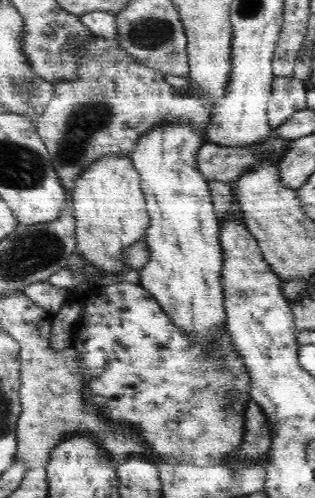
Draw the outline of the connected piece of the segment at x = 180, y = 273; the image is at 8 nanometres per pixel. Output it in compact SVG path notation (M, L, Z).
M192 122L157 123L136 142L130 158L141 177L150 219L143 237L150 258L139 270L138 284L152 294L178 330L203 347L212 362L224 362L218 337L224 335L227 321L221 281L224 253L220 246L220 222L208 189L209 181L196 166L198 149L206 144L202 132Z

